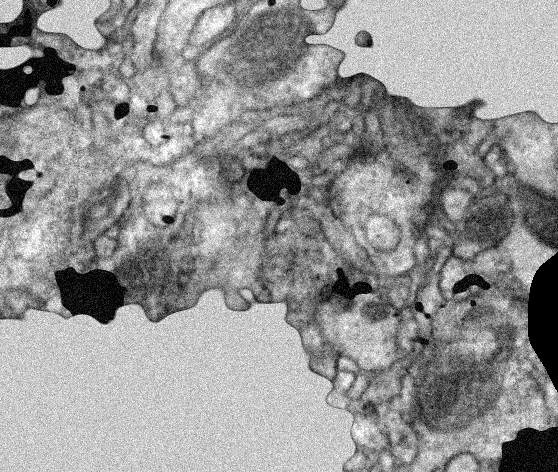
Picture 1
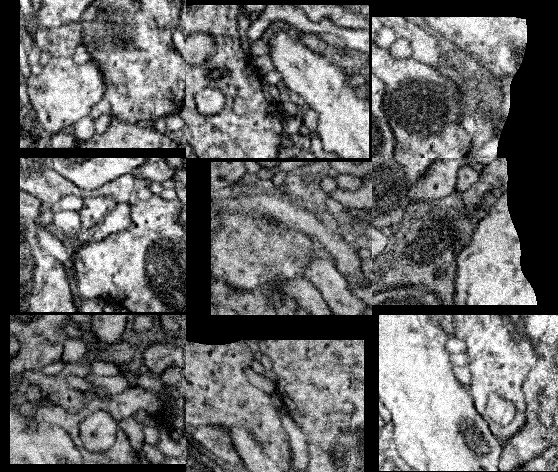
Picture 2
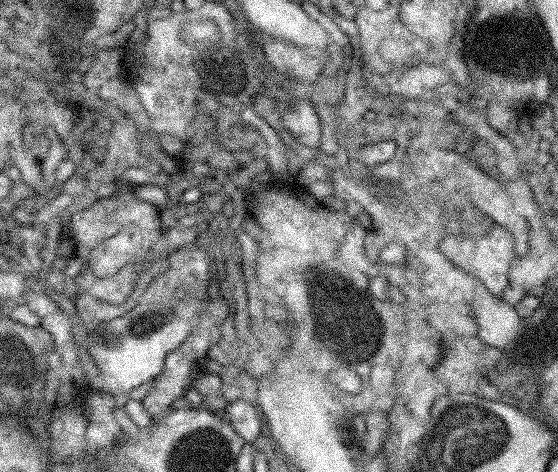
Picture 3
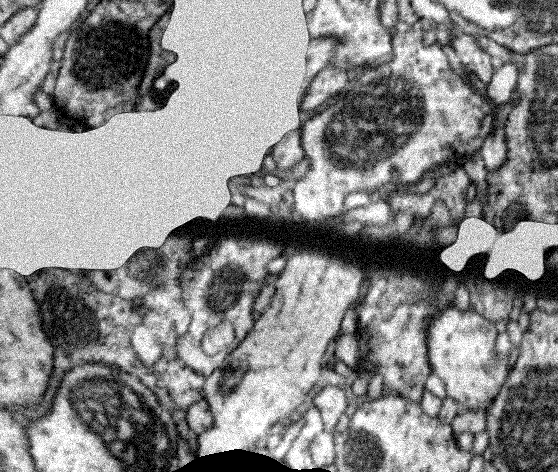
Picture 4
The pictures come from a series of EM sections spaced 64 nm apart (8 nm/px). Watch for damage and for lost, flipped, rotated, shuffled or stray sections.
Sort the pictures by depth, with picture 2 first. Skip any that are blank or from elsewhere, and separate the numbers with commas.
2, 4, 1, 3

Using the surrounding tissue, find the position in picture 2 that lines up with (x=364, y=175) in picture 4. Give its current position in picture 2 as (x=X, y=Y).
(x=358, y=21)

